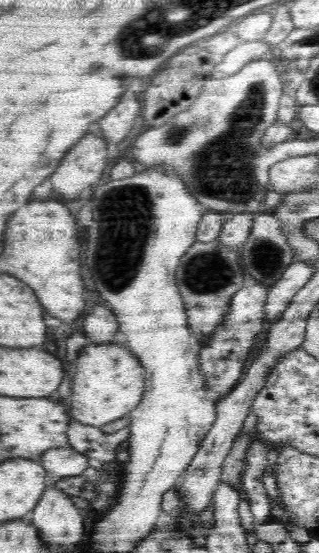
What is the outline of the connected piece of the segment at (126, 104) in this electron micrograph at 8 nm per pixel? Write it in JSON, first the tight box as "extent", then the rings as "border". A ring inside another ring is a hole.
{"extent":[99,91,140,144],"border":[[[125,91],[119,99],[119,103],[99,121],[99,129],[105,135],[105,140],[119,144],[127,137],[127,133],[133,129],[135,117],[139,115],[140,100],[135,97],[133,91]]]}

